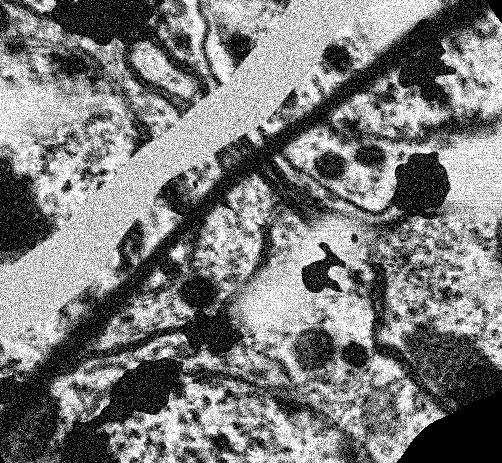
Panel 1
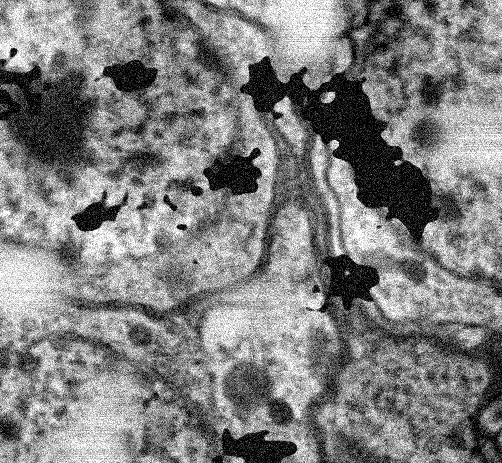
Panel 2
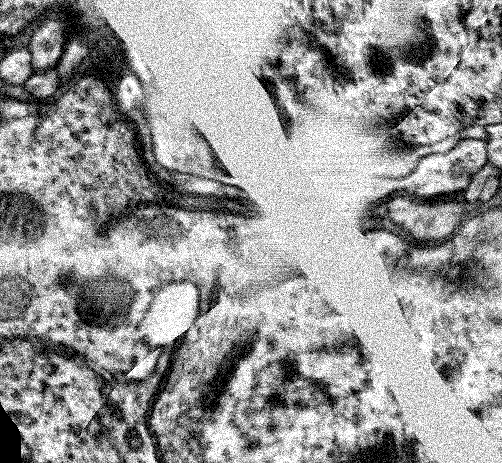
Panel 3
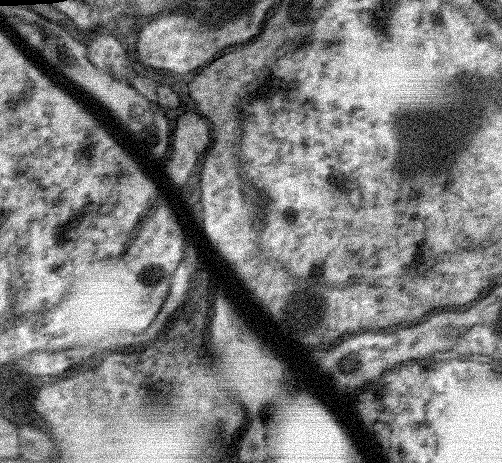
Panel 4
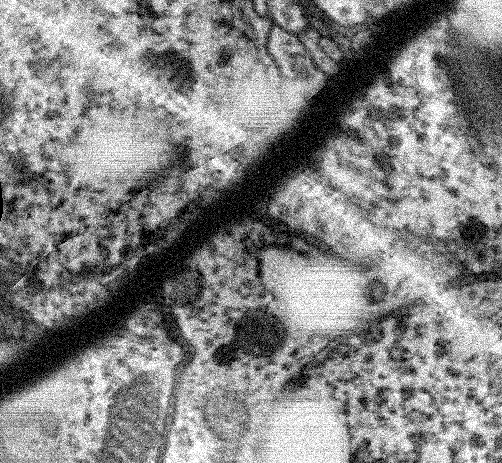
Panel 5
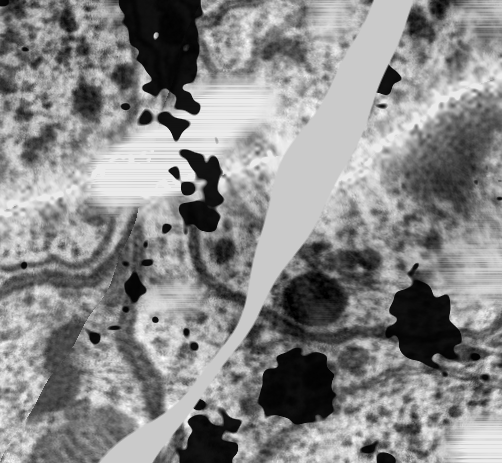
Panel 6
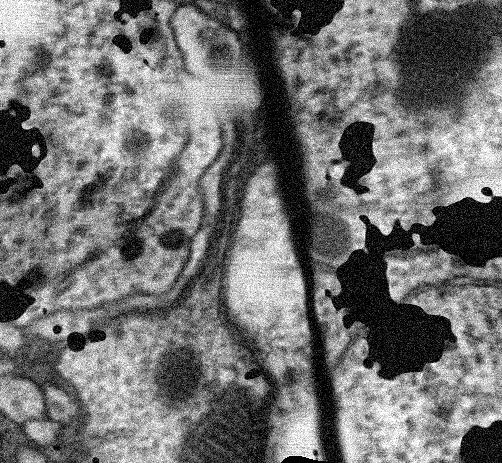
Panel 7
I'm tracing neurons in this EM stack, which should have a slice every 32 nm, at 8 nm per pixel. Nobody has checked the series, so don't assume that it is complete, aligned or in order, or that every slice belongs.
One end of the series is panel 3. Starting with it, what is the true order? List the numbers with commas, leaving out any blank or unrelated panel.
3, 5, 2, 1, 4, 7, 6

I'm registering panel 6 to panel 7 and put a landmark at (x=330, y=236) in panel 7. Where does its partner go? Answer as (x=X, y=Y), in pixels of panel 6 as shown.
(x=317, y=302)

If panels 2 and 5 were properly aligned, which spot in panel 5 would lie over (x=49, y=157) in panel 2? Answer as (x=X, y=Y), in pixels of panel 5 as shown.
(x=491, y=128)

